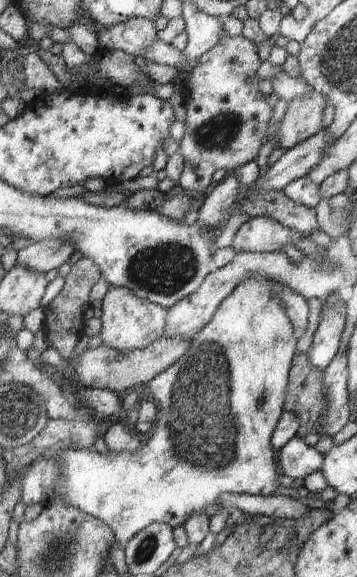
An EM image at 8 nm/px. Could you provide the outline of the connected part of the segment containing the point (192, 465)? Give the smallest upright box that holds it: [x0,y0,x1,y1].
[19,275,298,546]

